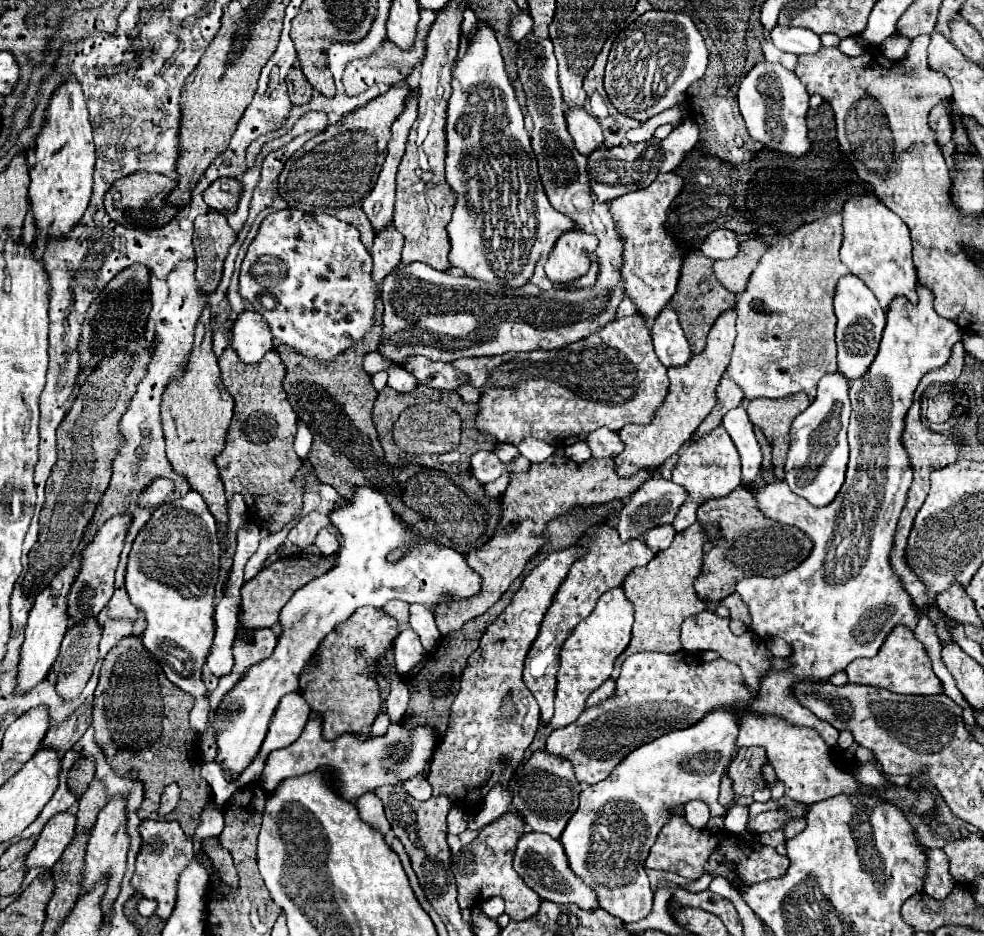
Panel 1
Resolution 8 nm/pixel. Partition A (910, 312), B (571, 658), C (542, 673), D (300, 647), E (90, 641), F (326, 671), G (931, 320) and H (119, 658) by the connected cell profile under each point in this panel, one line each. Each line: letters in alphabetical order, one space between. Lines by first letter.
A G
B
C
D
E
F
H

